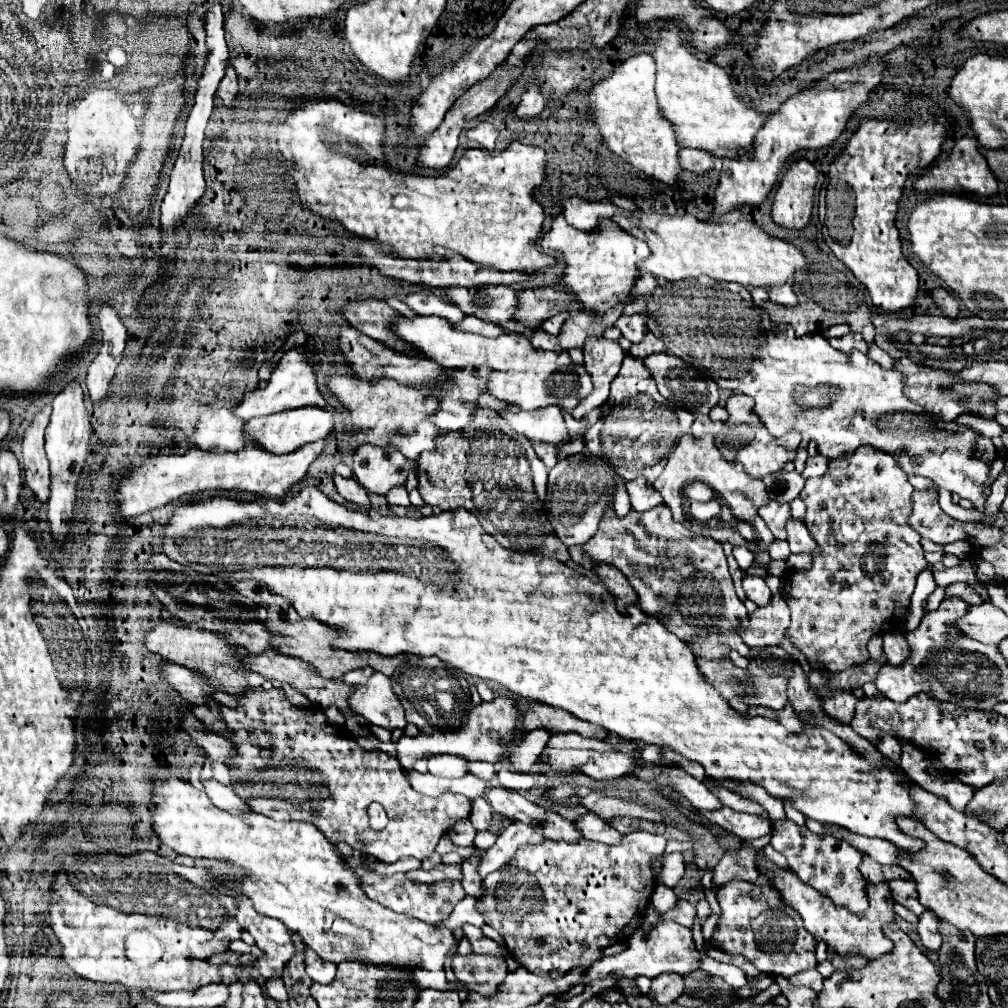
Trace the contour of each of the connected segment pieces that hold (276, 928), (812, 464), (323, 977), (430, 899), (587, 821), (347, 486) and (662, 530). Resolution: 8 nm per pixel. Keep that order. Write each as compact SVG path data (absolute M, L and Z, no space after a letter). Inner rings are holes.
M238 895L238 905L240 905L240 909L238 909L238 917L236 917L236 919L238 919L240 927L242 927L244 931L248 931L248 933L256 939L256 945L264 951L264 957L240 956L239 958L227 957L223 959L220 956L213 955L209 958L209 962L218 965L222 963L255 965L260 967L260 973L262 973L263 979L267 981L274 975L278 975L280 973L280 970L277 971L278 967L282 967L282 965L296 953L296 947L294 947L294 941L292 941L292 933L290 933L280 921L274 921L274 919L270 919L270 917L258 913L258 911L252 907L252 901L250 901L246 895Z
M820 455L810 457L808 463L806 463L806 469L802 471L802 477L808 479L808 477L820 477L820 475L824 475L826 473L826 463L828 463L826 457L820 457Z
M306 957L306 971L316 983L328 983L336 975L336 965L320 961L320 957Z
M400 873L386 877L386 879L380 875L362 877L362 887L372 901L378 901L380 905L384 905L396 913L404 913L408 917L420 919L430 925L440 925L452 913L454 905L466 895L460 881L442 881L442 883L434 883L434 885L424 885L424 883L412 881L408 877L400 879Z
M586 813L574 823L582 837L588 841L600 841L606 845L618 845L618 841L622 841L622 833L618 833L608 821L604 821L596 813Z
M334 475L334 483L336 483L338 493L340 493L346 501L358 505L362 511L368 511L368 509L370 509L368 493L366 493L366 489L364 489L356 479L352 479L352 477L346 479L346 477L340 477L340 475Z
M666 505L648 511L632 509L624 519L610 517L608 523L610 525L604 525L604 537L614 537L614 541L618 541L614 553L604 551L602 545L596 547L598 551L592 551L592 543L576 545L568 549L574 563L584 569L596 569L600 563L616 565L638 591L640 609L656 615L668 631L684 641L704 639L710 633L736 633L748 627L748 611L734 591L720 543L694 535L676 523ZM694 605L704 605L704 611L698 607L698 613L694 615Z

